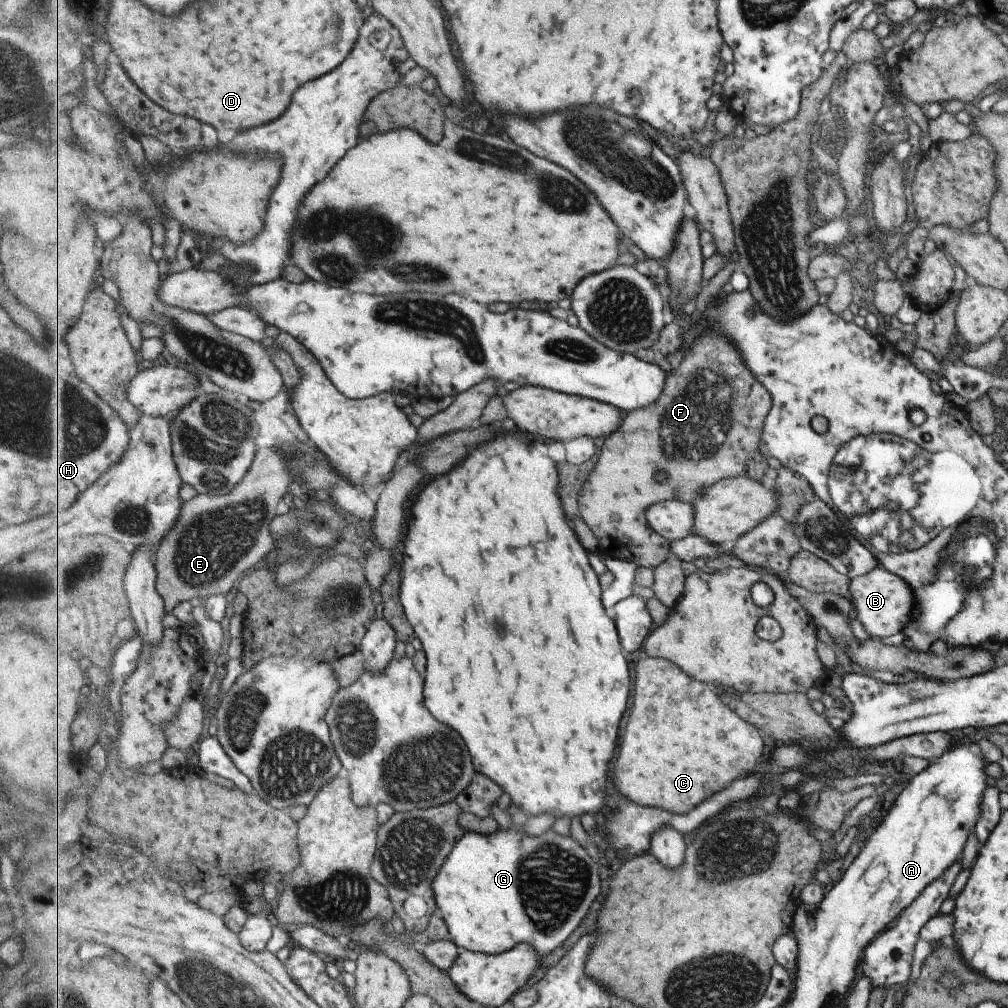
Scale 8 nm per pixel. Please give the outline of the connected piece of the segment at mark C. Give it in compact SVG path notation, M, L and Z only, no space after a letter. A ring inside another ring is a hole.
M648 657L647 659L641 659L637 663L638 668L638 682L636 682L636 698L634 698L634 710L632 710L632 718L630 718L630 724L628 724L628 730L626 730L626 736L624 736L624 746L620 746L620 762L616 762L616 778L618 778L618 786L620 790L630 796L632 800L644 804L644 806L662 806L670 812L676 814L690 814L695 808L698 808L700 804L704 804L708 798L714 796L714 792L720 792L720 790L726 790L730 788L736 780L740 780L740 776L744 776L746 772L752 774L756 772L762 756L764 756L764 750L766 750L766 742L762 738L762 732L760 732L759 726L754 726L751 722L746 722L744 717L736 710L732 710L723 698L718 696L718 689L702 682L699 679L692 678L687 671L683 669L676 662L668 660L667 658L660 657Z

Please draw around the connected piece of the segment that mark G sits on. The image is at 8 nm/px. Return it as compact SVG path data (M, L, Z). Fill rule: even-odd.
M524 824L513 825L512 828L502 829L498 827L496 832L492 834L482 834L475 831L469 831L464 838L460 838L450 858L448 858L444 868L436 882L434 882L434 892L436 892L436 902L438 902L439 914L444 917L444 920L448 923L450 927L451 935L453 936L453 941L458 944L459 947L463 949L468 949L470 951L483 952L491 955L501 955L511 950L516 949L516 946L520 944L530 944L532 948L538 950L538 954L542 958L550 956L554 950L558 950L576 930L578 926L584 922L584 918L590 914L590 908L594 906L594 902L600 898L602 894L602 874L600 874L600 866L598 862L588 854L588 850L574 842L570 836L560 836L556 834L554 830L552 832L546 832L544 836L540 838L532 838L532 836L524 836Z

